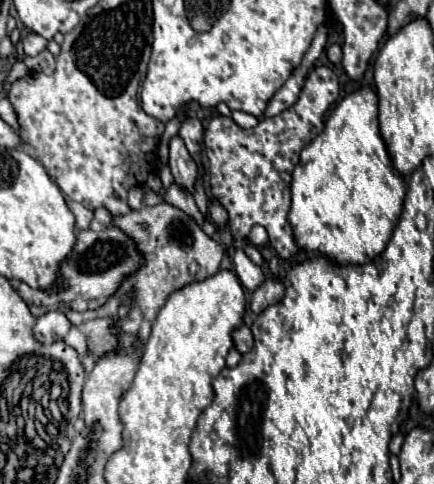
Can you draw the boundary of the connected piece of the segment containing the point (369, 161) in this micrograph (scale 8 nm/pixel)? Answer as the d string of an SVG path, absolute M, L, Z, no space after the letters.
M363 86L351 94L347 94L331 112L325 122L323 132L299 154L299 162L293 170L291 182L291 212L289 222L293 226L297 244L307 250L323 250L323 254L331 254L335 262L367 262L367 258L375 258L375 254L383 252L387 246L387 238L391 238L391 230L399 220L405 200L405 178L395 172L387 146L379 132L377 122L377 94L373 86Z

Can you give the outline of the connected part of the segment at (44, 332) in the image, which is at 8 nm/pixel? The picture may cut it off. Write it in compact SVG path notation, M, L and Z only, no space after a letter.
M47 312L43 316L37 318L37 324L33 328L33 336L41 342L41 344L51 344L57 340L63 340L65 334L69 332L71 322L65 318L63 312Z

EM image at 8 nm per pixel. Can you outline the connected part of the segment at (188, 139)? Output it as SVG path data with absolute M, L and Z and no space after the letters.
M187 118L179 130L179 136L185 140L185 146L191 154L199 152L201 140L203 140L203 126L197 118Z

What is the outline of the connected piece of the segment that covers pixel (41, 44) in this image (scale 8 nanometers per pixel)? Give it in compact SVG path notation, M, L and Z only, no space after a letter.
M31 32L23 38L21 44L23 44L23 50L25 50L27 56L37 56L41 50L47 48L47 40L45 40L43 36L39 36L39 34L31 34Z

